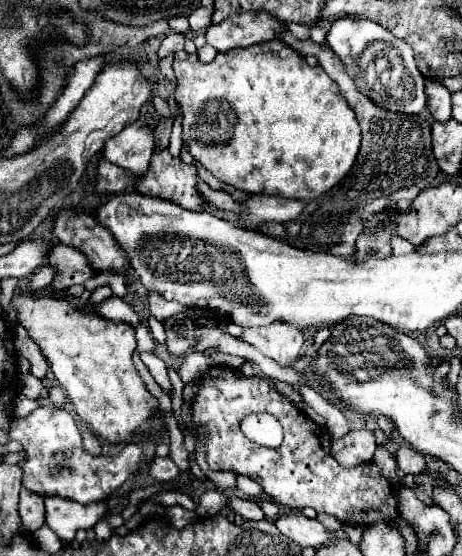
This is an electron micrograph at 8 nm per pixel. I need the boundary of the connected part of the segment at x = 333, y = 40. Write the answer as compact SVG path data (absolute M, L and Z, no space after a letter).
M341 17L331 23L327 33L329 47L345 63L349 77L375 105L395 113L423 113L425 109L425 79L417 69L411 45L399 41L389 29L371 19Z

